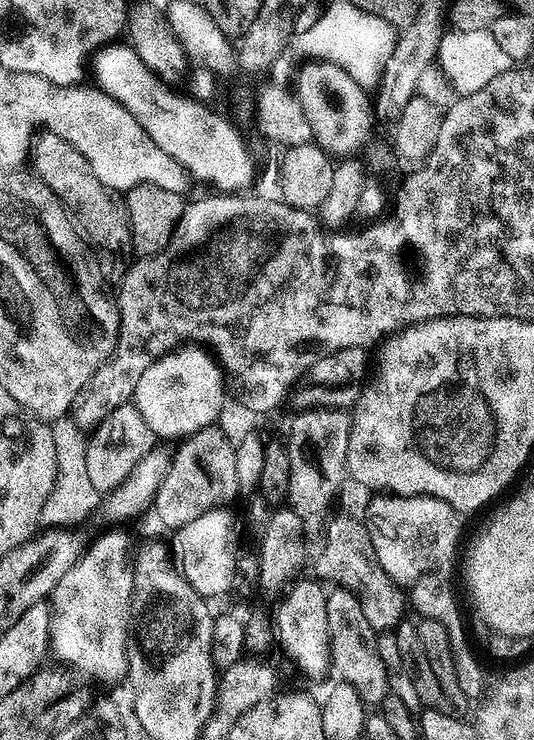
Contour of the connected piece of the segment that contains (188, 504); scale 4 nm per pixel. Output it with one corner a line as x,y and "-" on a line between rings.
220,426
203,428
179,441
180,449
171,453
166,478
158,486
154,513
169,530
180,528
211,508
219,507
238,489
234,458
236,449

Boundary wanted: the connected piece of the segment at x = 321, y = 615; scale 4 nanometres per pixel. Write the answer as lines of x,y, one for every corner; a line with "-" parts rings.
297,579
279,597
280,605
276,608
276,616
274,615
275,643
278,648
280,644
281,650
296,663
297,670
312,680
320,680
324,675
329,675
332,667
330,622
326,622
328,592
323,588
325,585
319,579
316,580

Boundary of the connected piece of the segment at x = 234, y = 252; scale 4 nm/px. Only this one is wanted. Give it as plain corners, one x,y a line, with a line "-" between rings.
248,194
212,195
216,196
204,196
201,200
189,199
167,246
161,252
155,252
153,256
133,259
133,264
129,266
128,273
120,284
120,293
117,291
114,296
116,308
120,311
120,336
116,340
116,349
112,351
108,361
84,383
82,390
78,390
70,407
70,419
82,433
91,433
92,429
100,425
102,418
106,418
106,414
131,401
132,391
146,366
154,363
159,356
164,356
189,342
210,350
226,377
231,395
232,392
236,395
236,400
242,407
249,408
252,412
272,412
283,398
285,401
290,389
301,379
300,371
303,368
305,371
313,358
326,352
336,352
339,348
363,349
364,344
370,344
374,340
381,341
397,326
426,318
424,300
417,299
416,306
413,307
410,304
400,304
400,296
392,296
392,272
368,272
368,260
372,260
372,256
368,256
368,240
360,240
356,234
327,234
320,230
311,211
295,208
280,198
271,200
268,196
244,196

